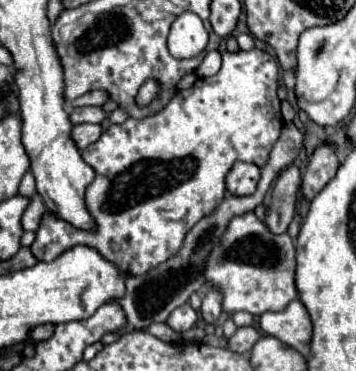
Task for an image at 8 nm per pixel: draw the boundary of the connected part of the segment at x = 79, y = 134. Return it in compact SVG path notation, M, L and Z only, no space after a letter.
M95 123L75 125L75 127L73 127L73 139L75 139L75 143L77 143L77 149L83 151L87 145L95 143L95 141L101 137L101 131L103 131L103 127L101 127L101 125L95 125Z

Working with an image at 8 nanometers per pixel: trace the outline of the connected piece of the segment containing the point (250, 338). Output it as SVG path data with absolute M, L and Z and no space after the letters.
M239 327L237 333L229 339L229 349L235 353L241 353L241 355L247 355L259 337L261 335L257 333L255 327Z

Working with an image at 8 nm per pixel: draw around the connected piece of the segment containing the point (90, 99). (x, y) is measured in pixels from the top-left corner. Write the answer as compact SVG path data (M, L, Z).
M91 91L79 99L73 99L73 107L87 107L87 105L103 105L107 101L107 93L101 91Z

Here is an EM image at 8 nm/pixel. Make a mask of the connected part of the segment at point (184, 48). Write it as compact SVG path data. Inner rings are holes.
M185 11L171 25L167 43L169 43L171 55L177 59L199 55L207 45L207 31L203 27L203 21L195 13Z

